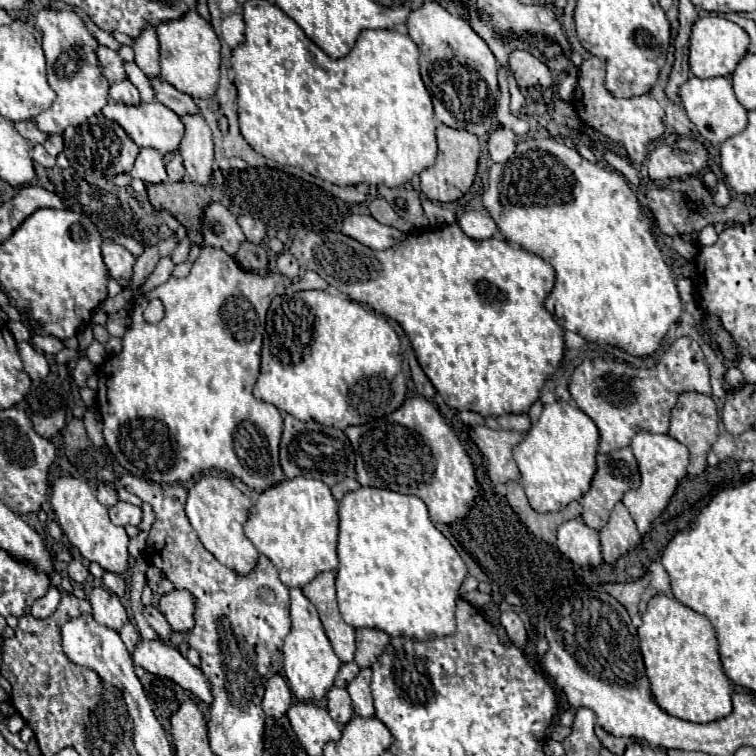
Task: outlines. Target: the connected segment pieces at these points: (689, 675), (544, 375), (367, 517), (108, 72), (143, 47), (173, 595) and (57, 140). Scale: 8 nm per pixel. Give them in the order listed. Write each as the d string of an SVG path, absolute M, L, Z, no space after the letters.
M656 595L642 615L638 637L654 699L666 713L692 723L710 723L732 713L734 687L722 669L714 627L704 615L674 597Z
M448 225L448 227L428 231L428 233L422 233L422 235L412 233L408 239L404 239L402 243L398 243L398 245L386 249L386 251L374 251L374 249L358 243L352 237L344 237L344 235L340 235L340 237L336 237L336 235L326 237L324 235L322 237L322 235L312 235L312 231L300 229L288 251L298 259L302 269L320 269L316 273L322 279L326 279L332 287L336 287L340 293L348 295L350 299L354 299L358 303L368 305L376 313L382 313L382 315L398 321L398 325L406 331L414 351L416 351L420 367L424 369L424 373L428 375L428 379L432 381L436 391L442 395L442 399L458 411L468 409L468 411L480 413L482 417L488 417L488 413L490 413L490 417L500 417L500 415L506 415L506 413L516 413L516 415L528 413L530 405L540 399L540 391L542 391L546 379L558 369L558 365L564 357L564 329L554 321L552 313L544 307L544 301L554 287L554 269L544 259L540 259L538 255L534 255L526 249L514 249L508 241L498 241L496 237L486 239L486 241L474 241L468 235L464 235L458 225Z
M360 487L354 493L346 493L346 497L340 503L340 535L338 535L338 559L340 559L340 567L336 573L336 591L338 591L338 607L340 613L344 617L344 621L356 629L360 627L372 627L372 629L380 629L384 633L388 633L390 637L408 637L408 639L426 639L430 635L434 637L446 637L452 635L456 631L456 621L454 621L454 607L456 607L456 599L458 599L458 589L462 585L462 581L466 579L466 565L462 561L462 557L458 555L458 551L452 547L452 543L432 525L432 521L428 519L428 509L424 505L422 499L412 497L412 495L402 495L402 493L394 493L388 489L374 489L374 487Z
M100 47L98 49L98 59L100 59L100 67L102 67L102 75L110 81L110 83L118 83L128 79L126 69L124 69L124 61L118 55L118 51L112 51L108 47Z
M152 27L144 29L140 37L134 39L134 53L136 53L136 65L148 75L158 77L160 75L160 53L158 53L158 39Z
M172 589L160 597L160 609L174 631L190 631L194 627L194 597L186 589Z
M50 135L50 137L44 141L44 147L46 147L46 151L48 151L52 157L56 157L56 155L64 149L62 137L60 137L60 135Z

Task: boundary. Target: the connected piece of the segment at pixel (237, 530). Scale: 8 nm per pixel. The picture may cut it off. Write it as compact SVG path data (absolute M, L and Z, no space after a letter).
M204 475L196 485L188 491L186 501L186 515L196 529L202 545L228 569L236 571L238 575L248 575L256 563L258 563L258 551L256 547L246 539L244 535L244 523L250 515L252 499L238 491L230 479L226 477L214 477Z

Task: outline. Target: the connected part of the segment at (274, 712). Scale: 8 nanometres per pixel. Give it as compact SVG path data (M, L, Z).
M272 675L266 683L266 693L262 699L262 709L268 717L282 717L292 705L292 693L282 679L282 675Z

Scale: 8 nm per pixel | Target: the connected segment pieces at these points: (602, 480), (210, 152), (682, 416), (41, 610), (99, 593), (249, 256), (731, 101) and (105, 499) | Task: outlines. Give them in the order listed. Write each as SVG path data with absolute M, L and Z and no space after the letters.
M630 447L618 449L614 453L600 453L596 459L598 459L598 471L596 471L596 477L592 481L590 491L582 499L582 507L584 507L582 519L584 519L584 523L588 527L600 531L608 523L614 505L618 501L622 501L624 493L628 493L628 491L632 491L632 489L636 489L640 485L640 473L638 473L636 457L634 457Z
M202 115L182 117L182 123L186 127L180 145L180 157L184 161L184 167L194 183L208 185L214 163L214 143L210 127L206 125Z
M682 393L678 397L676 407L672 409L668 435L672 435L674 439L678 439L688 447L690 451L688 475L700 475L706 469L706 453L710 451L712 443L718 439L718 411L712 397L700 393Z
M50 585L48 593L46 593L44 597L40 597L40 599L32 605L32 615L38 617L38 619L50 617L50 615L56 611L56 607L58 607L60 597L62 597L62 595L60 595L60 589L54 587L54 585Z
M94 587L92 593L88 595L88 601L92 603L92 609L94 609L92 615L96 623L110 627L114 631L120 631L120 627L128 623L128 615L126 615L124 605L120 603L120 597L110 593L108 589Z
M246 241L246 243L240 245L236 261L248 271L264 269L268 265L268 253L266 253L266 249L262 245L254 245L254 243Z
M692 77L680 87L680 99L688 113L688 119L696 125L700 135L714 145L738 135L748 125L746 117L748 111L738 103L732 89L732 81L726 77L712 77L712 79Z
M100 485L98 487L98 501L106 507L114 507L118 503L118 495L116 495L116 487L114 485Z

